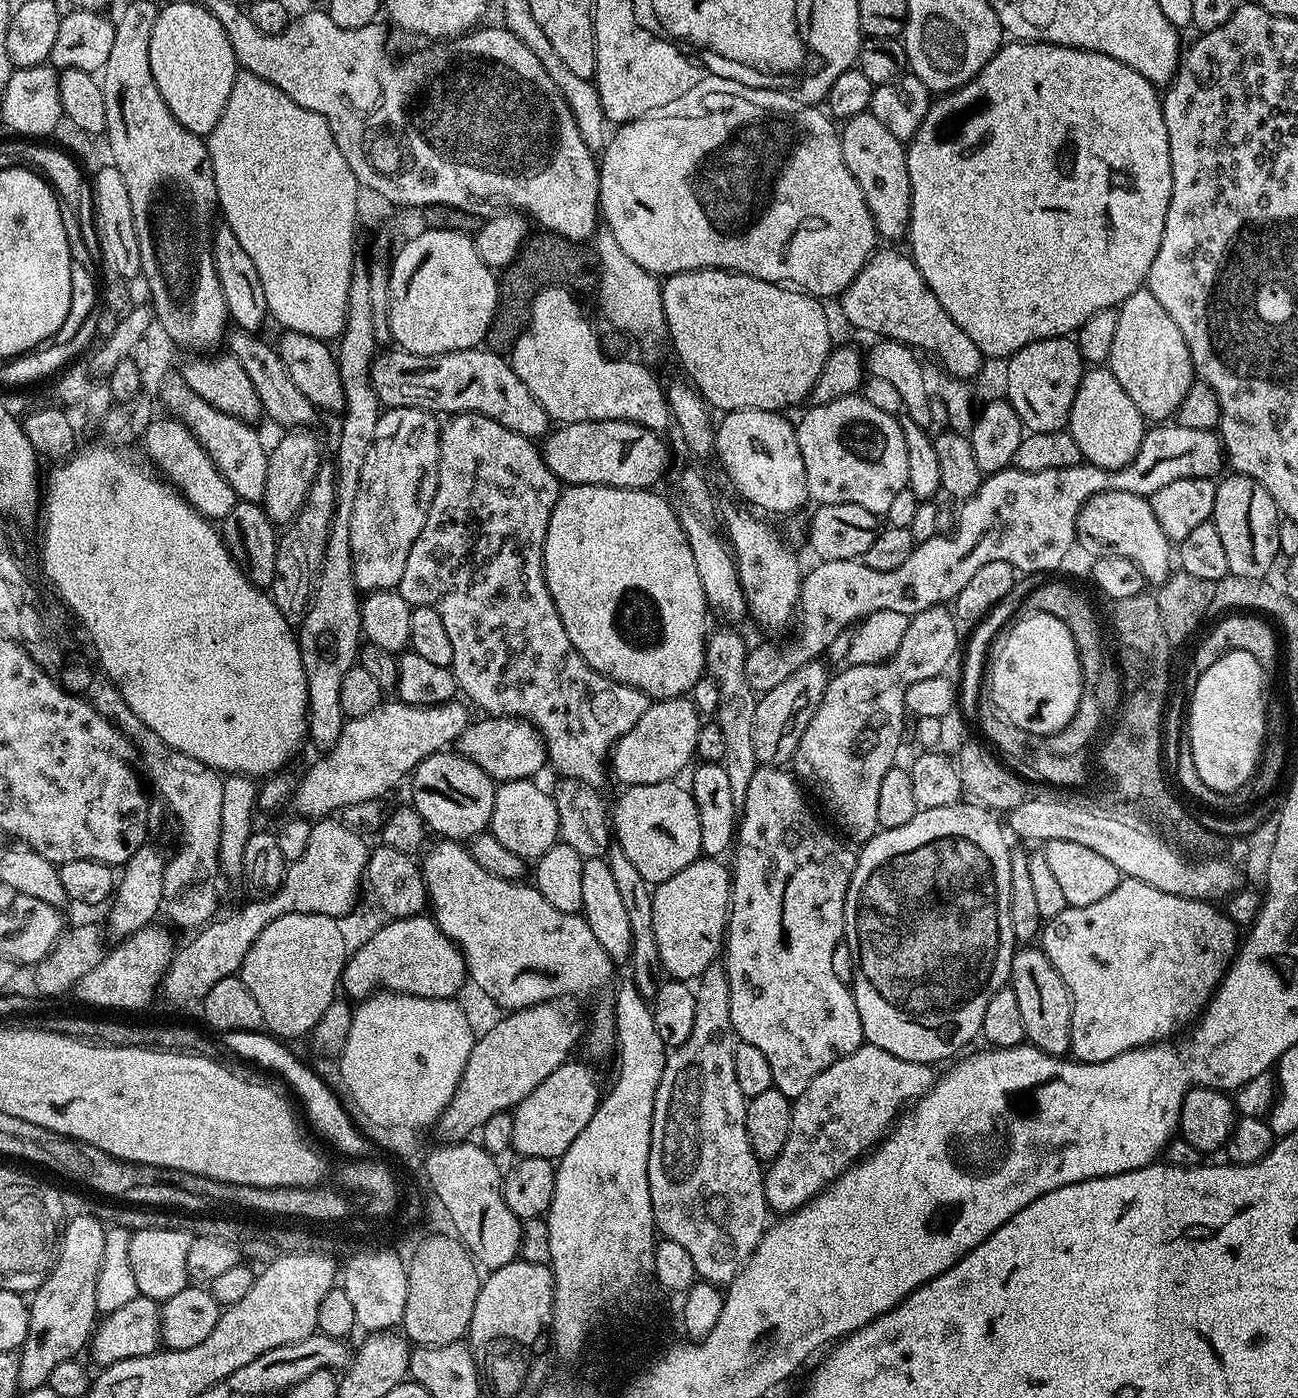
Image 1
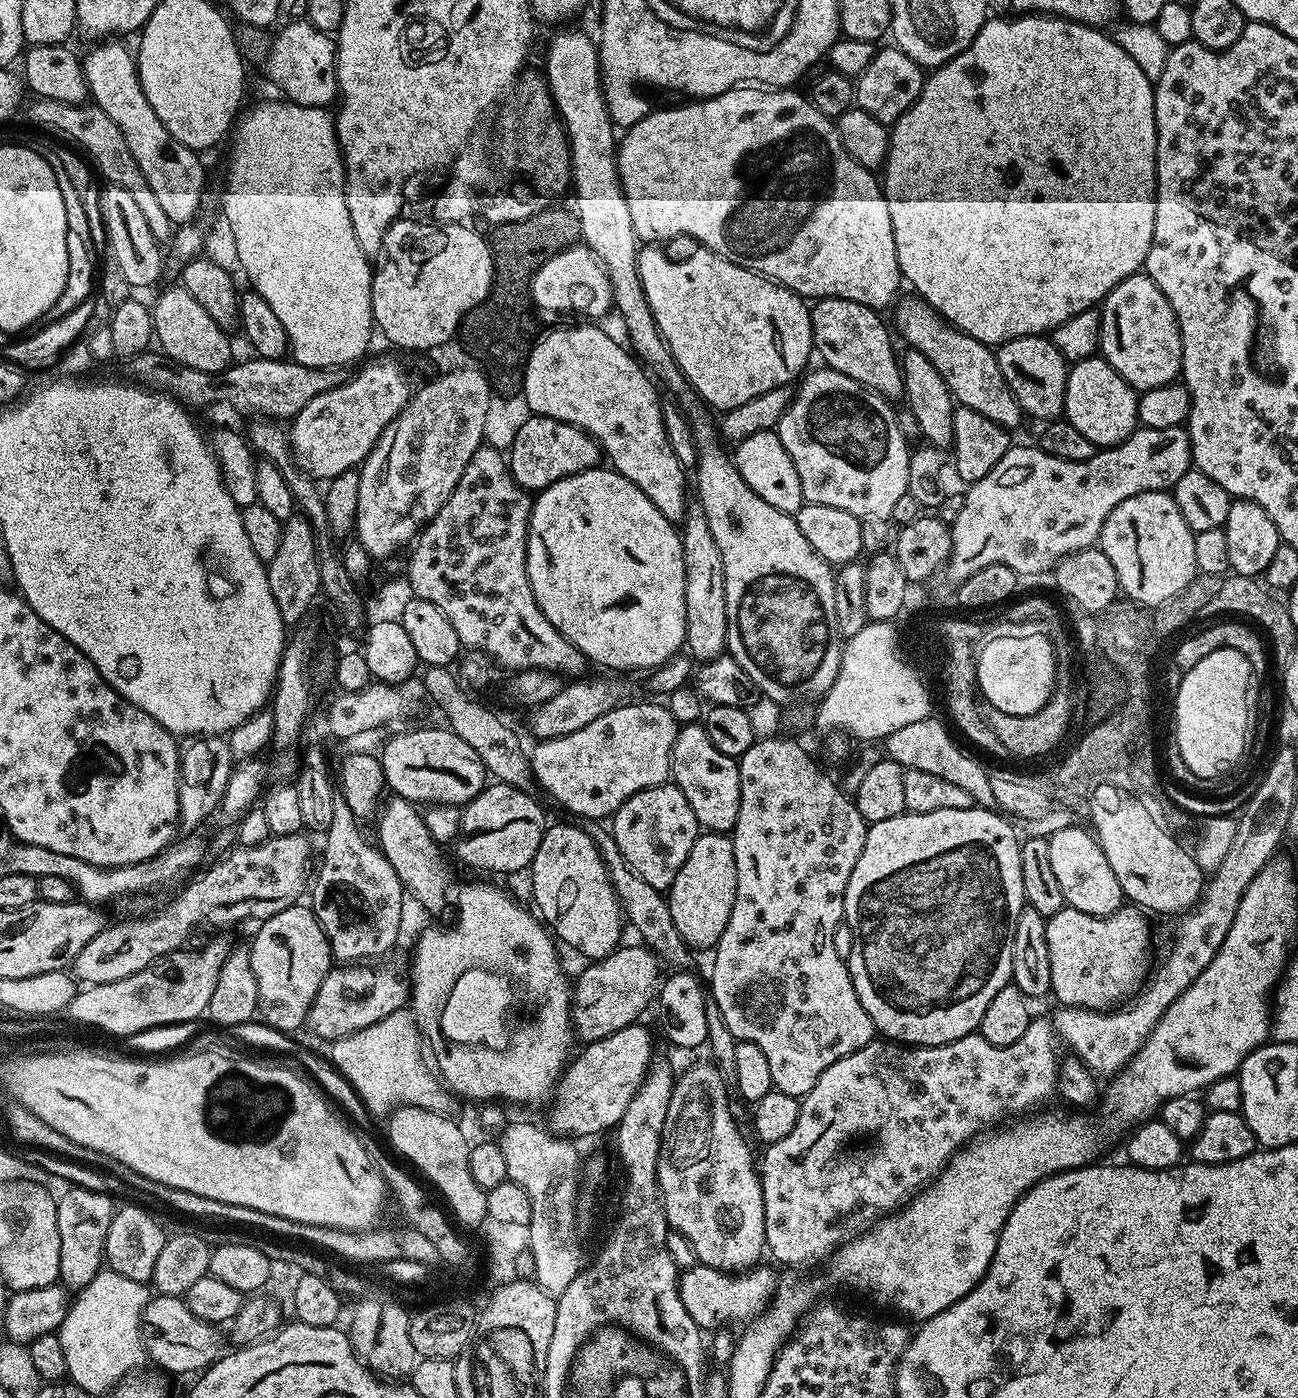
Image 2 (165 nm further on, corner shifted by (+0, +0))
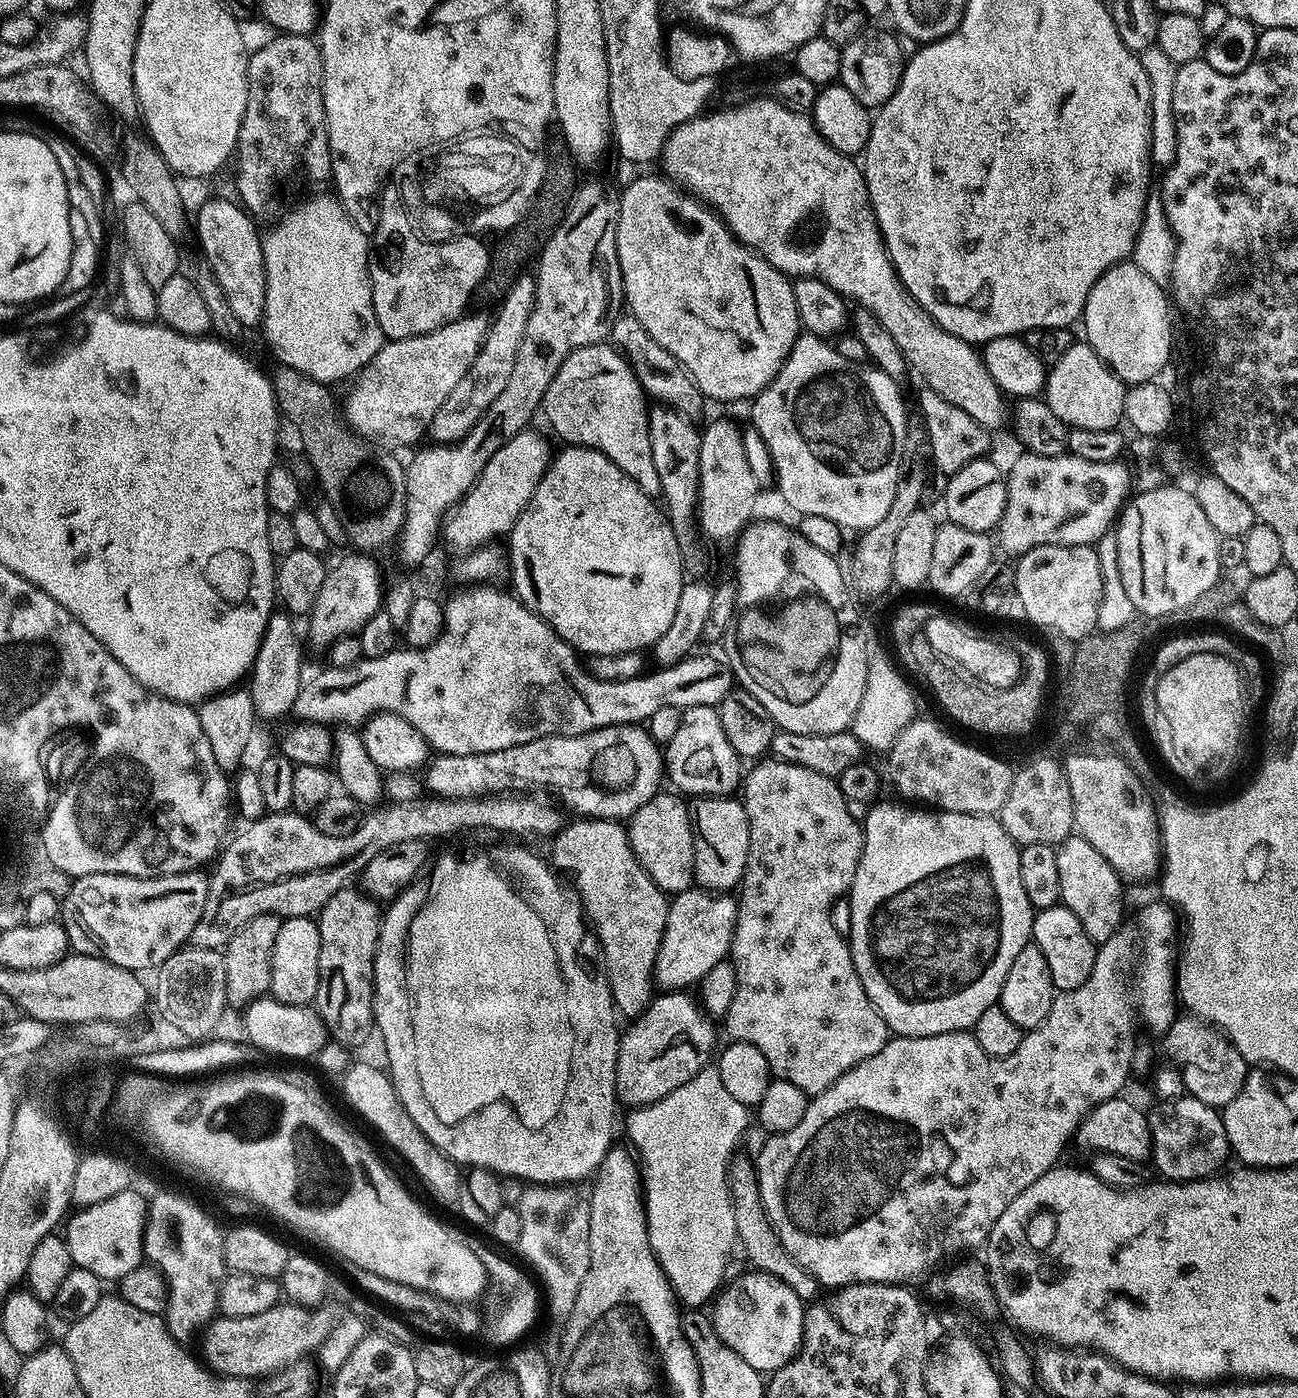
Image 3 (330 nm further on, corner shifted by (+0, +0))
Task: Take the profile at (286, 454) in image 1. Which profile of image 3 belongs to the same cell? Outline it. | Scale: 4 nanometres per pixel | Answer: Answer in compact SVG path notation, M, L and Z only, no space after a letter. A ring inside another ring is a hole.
M463 316L421 336L388 340L351 381L344 412L342 408L343 419L344 416L348 419L347 427L361 441L380 448L400 448L414 443L423 432L425 435L429 431L434 414L480 352L483 337L484 325Z

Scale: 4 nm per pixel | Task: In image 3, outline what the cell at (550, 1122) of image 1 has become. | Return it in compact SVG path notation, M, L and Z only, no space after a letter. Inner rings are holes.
M668 990L651 1001L648 1007L631 1021L628 1029L623 1029L620 1049L616 1054L616 1098L621 1105L643 1106L662 1099L670 1090L682 1086L700 1072L700 1048L708 1044L712 1028L707 1024L705 1013L698 1007L697 1001L688 997L684 990Z

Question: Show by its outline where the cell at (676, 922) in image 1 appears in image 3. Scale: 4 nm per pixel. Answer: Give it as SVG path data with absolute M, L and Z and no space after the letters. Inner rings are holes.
M723 796L700 798L695 804L690 812L694 838L692 875L695 883L713 894L731 893L744 877L744 867L748 864L750 830L744 805L739 799Z

